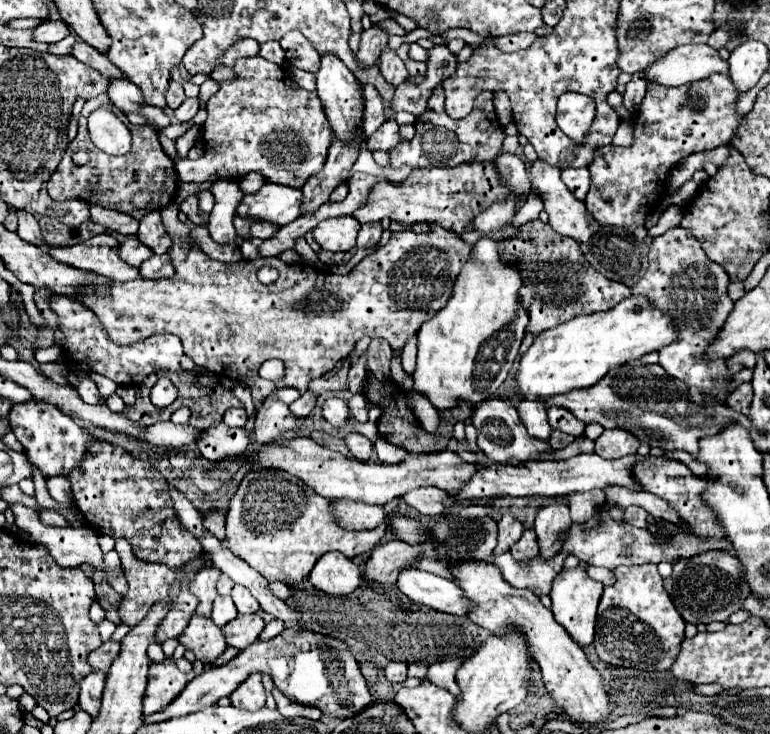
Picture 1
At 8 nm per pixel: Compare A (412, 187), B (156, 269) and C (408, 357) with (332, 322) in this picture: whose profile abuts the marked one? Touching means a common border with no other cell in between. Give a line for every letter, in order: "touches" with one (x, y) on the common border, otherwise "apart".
A: touches (446, 229)
B: touches (163, 278)
C: touches (406, 341)

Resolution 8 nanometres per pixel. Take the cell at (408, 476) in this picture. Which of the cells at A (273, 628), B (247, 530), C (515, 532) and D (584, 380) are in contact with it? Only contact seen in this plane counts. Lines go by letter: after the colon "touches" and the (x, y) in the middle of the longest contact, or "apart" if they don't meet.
A: apart
B: touches (298, 478)
C: apart
D: apart

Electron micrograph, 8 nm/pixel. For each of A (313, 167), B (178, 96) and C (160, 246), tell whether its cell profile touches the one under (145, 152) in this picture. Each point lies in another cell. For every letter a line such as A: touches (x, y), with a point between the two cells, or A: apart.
A: touches (175, 172)
B: apart
C: touches (149, 210)

